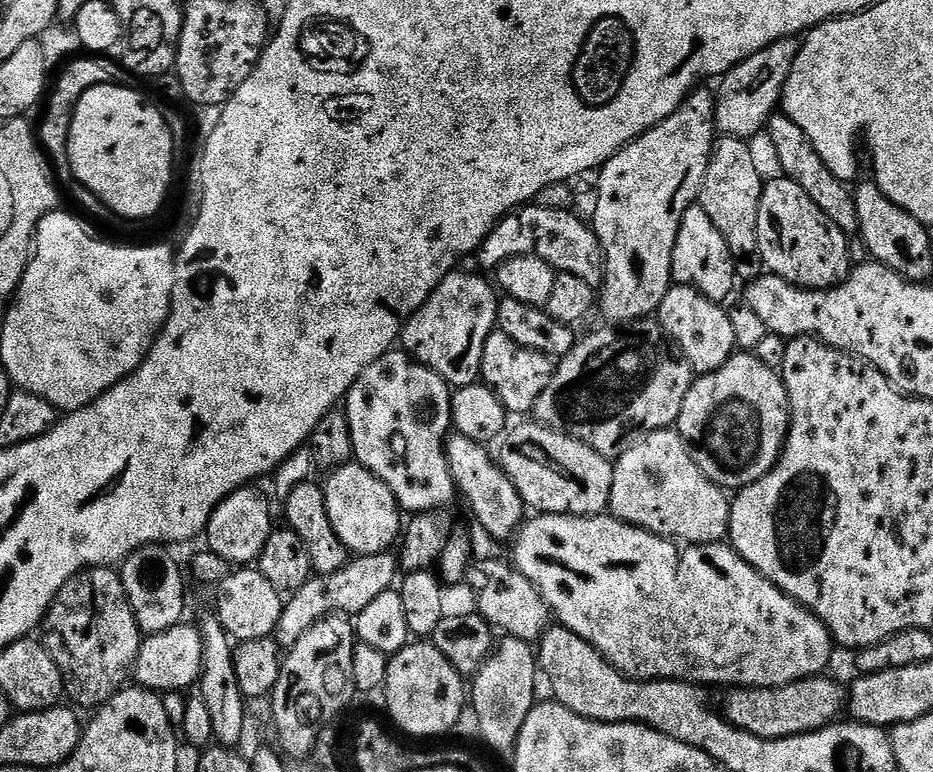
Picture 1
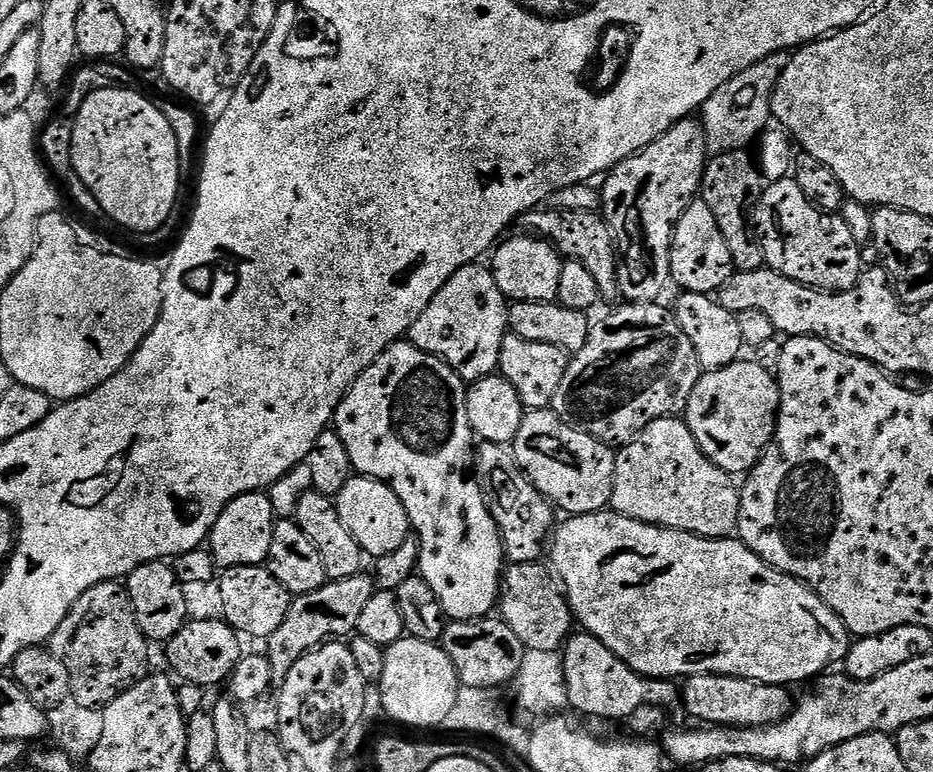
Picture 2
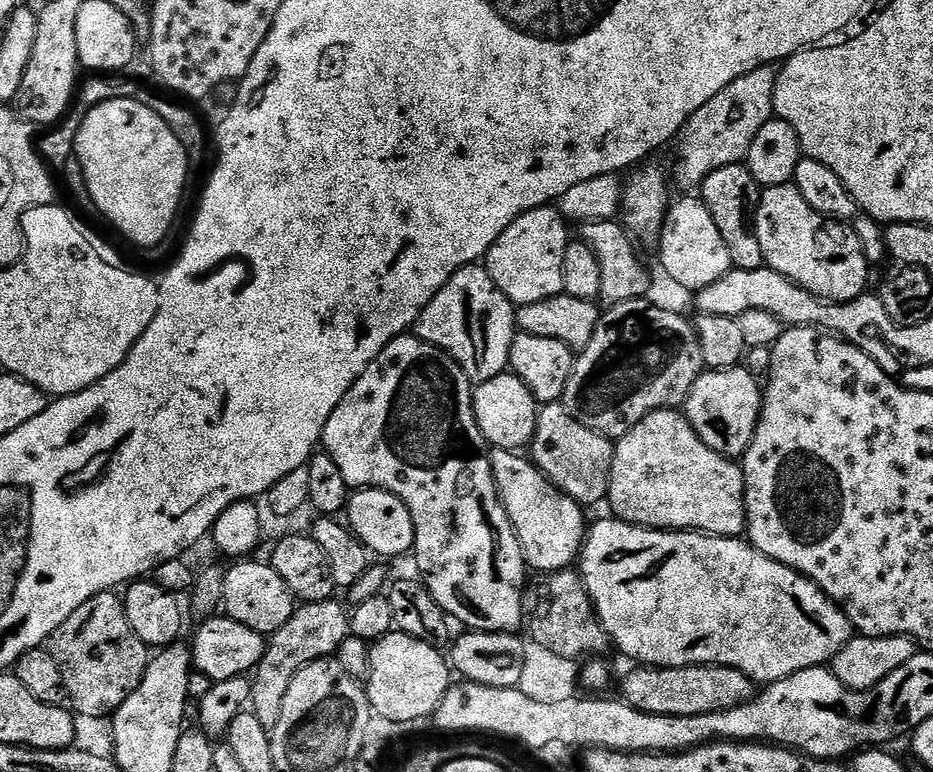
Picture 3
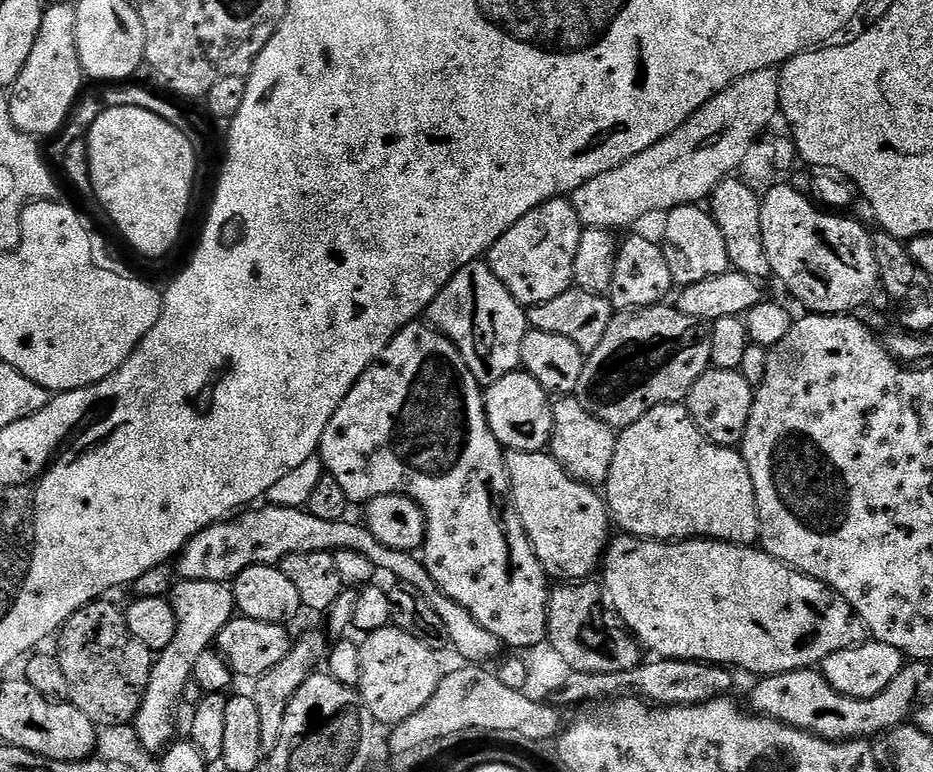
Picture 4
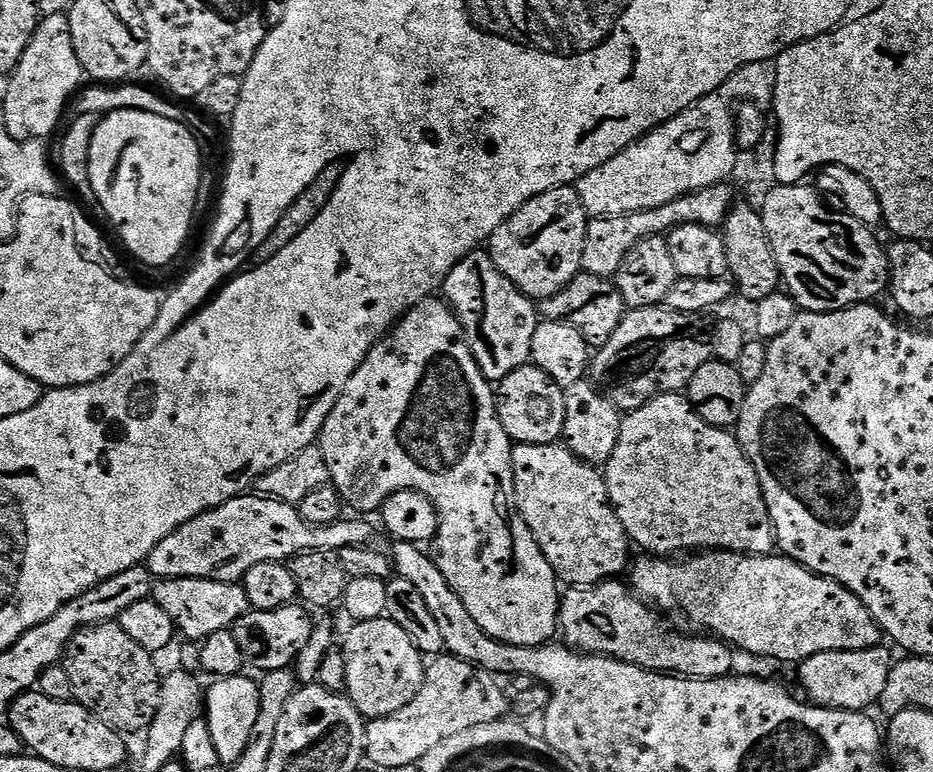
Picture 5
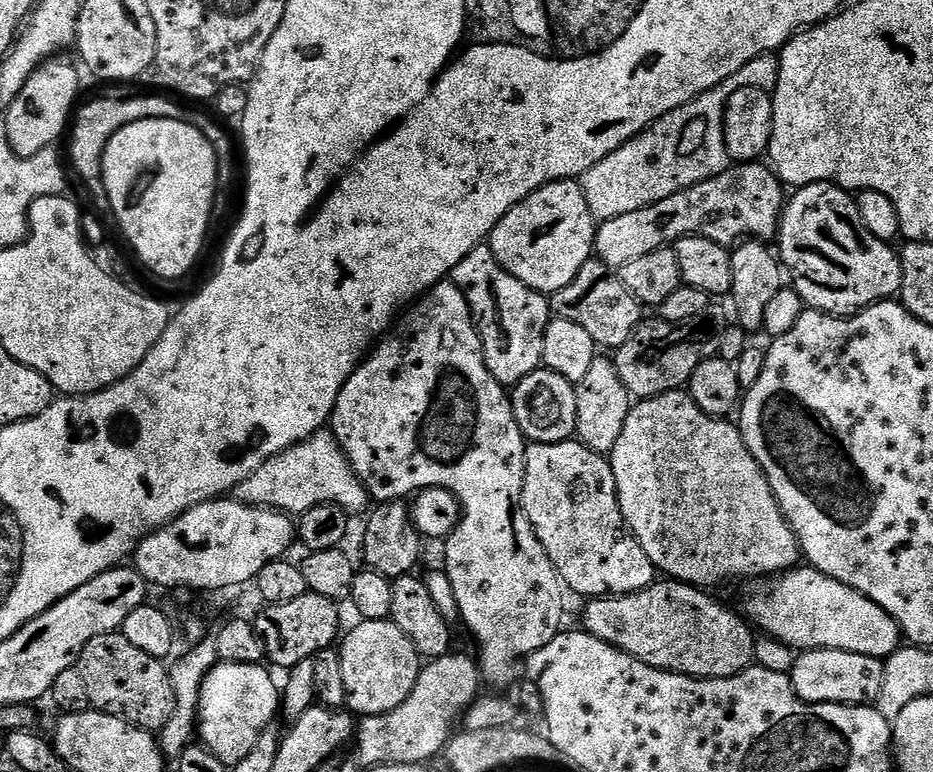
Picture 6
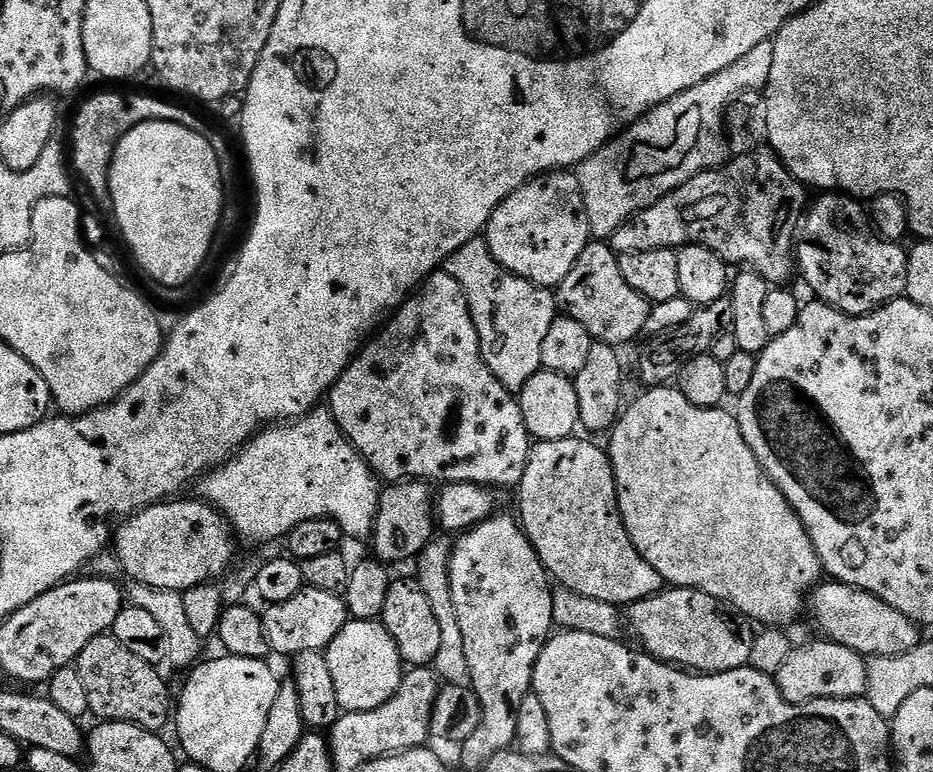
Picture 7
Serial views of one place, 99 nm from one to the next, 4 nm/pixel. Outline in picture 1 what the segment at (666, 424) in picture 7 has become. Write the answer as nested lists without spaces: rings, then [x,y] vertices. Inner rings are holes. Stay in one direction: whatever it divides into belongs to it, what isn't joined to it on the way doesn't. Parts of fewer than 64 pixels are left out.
[[[665,430],[663,432],[649,432],[642,440],[637,440],[627,450],[620,455],[619,460],[615,461],[612,469],[614,474],[614,482],[610,490],[610,502],[608,507],[611,515],[617,520],[623,520],[625,524],[633,524],[635,528],[645,528],[647,532],[652,532],[656,536],[662,536],[670,540],[683,542],[685,545],[694,544],[719,544],[727,537],[728,523],[730,522],[730,496],[725,489],[719,488],[717,484],[710,478],[706,478],[706,474],[702,474],[702,470],[698,470],[698,466],[692,460],[692,454],[684,439],[680,436],[679,431]]]

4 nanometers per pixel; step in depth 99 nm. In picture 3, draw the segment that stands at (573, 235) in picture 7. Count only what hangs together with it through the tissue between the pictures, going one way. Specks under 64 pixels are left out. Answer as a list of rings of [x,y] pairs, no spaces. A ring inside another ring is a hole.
[[[555,207],[535,208],[522,214],[494,242],[486,257],[490,278],[513,305],[533,304],[563,293],[562,258],[570,243],[569,225]]]

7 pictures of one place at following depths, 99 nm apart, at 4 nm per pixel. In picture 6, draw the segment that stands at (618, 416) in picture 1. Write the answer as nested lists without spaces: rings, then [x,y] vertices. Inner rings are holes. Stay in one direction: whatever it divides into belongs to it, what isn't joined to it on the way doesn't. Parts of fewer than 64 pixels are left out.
[[[653,318],[641,322],[632,337],[614,352],[618,378],[622,380],[622,386],[629,396],[641,401],[683,389],[696,367],[713,355],[714,332],[712,336],[712,328],[706,321],[707,319],[697,318],[671,325]]]

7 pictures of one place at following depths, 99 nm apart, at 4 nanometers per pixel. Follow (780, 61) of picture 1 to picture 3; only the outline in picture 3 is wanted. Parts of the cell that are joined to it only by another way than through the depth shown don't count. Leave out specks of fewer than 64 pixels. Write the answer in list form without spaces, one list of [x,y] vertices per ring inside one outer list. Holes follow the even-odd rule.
[[[775,67],[759,68],[726,86],[706,106],[685,122],[676,147],[676,180],[684,190],[696,190],[714,170],[747,161],[756,135],[773,119],[772,92],[776,89]]]

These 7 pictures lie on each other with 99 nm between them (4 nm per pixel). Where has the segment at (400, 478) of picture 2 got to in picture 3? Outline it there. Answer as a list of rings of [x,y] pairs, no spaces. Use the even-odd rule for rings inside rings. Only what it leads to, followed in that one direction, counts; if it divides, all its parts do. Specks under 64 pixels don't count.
[[[405,334],[397,340],[391,340],[370,362],[370,366],[354,382],[354,386],[338,402],[334,414],[330,414],[330,422],[326,422],[326,430],[322,441],[323,451],[327,452],[330,458],[334,458],[334,463],[338,470],[342,470],[342,478],[346,478],[349,489],[359,490],[361,488],[381,488],[406,502],[410,510],[410,518],[414,518],[414,530],[416,531],[416,546],[414,557],[416,556],[416,568],[421,572],[422,583],[428,592],[444,612],[450,615],[455,621],[460,620],[466,624],[467,629],[481,632],[515,633],[523,625],[524,603],[523,588],[527,583],[528,567],[522,554],[522,546],[514,534],[514,526],[506,514],[506,510],[500,501],[500,495],[496,493],[496,483],[492,477],[492,461],[487,455],[480,456],[476,448],[485,447],[486,441],[480,434],[480,428],[476,425],[476,415],[472,405],[472,393],[474,391],[473,381],[468,375],[450,358],[441,348],[435,348],[432,344],[419,340],[414,334]]]

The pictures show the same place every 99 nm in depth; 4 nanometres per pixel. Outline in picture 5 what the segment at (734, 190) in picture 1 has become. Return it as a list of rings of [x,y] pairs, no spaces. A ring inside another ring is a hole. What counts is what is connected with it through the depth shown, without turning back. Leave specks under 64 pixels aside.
[[[751,203],[739,204],[729,211],[722,225],[724,245],[728,251],[728,276],[739,295],[741,292],[749,302],[755,302],[781,291],[782,281],[763,215]]]

